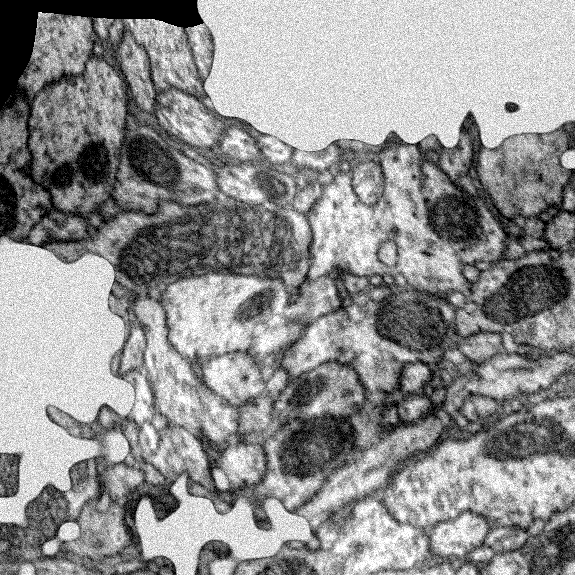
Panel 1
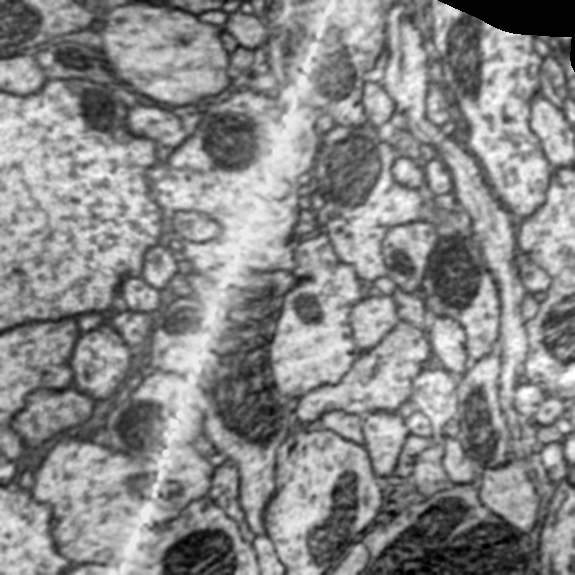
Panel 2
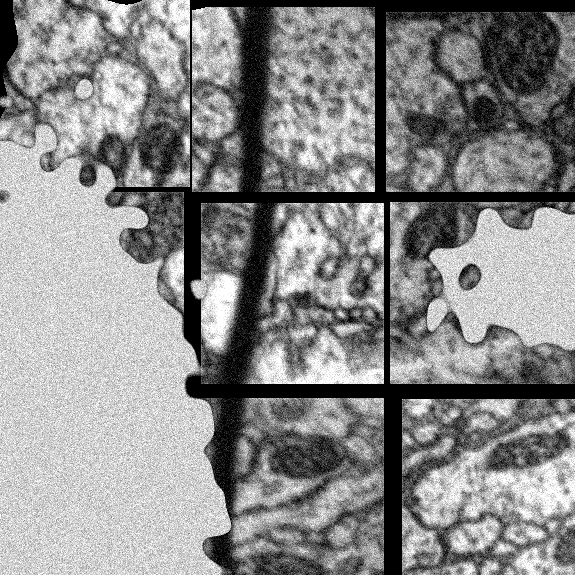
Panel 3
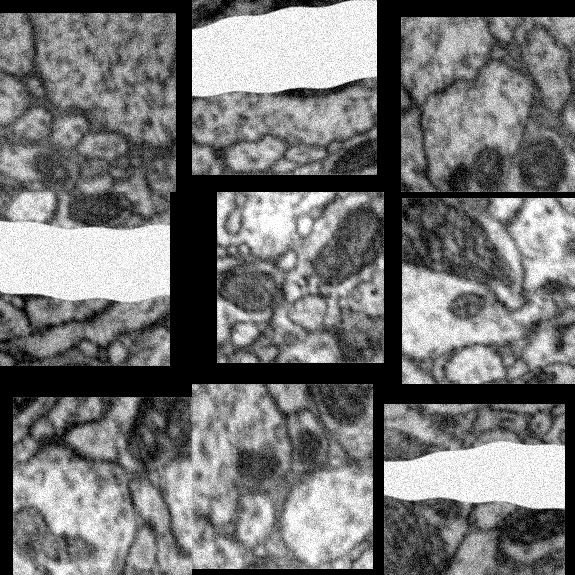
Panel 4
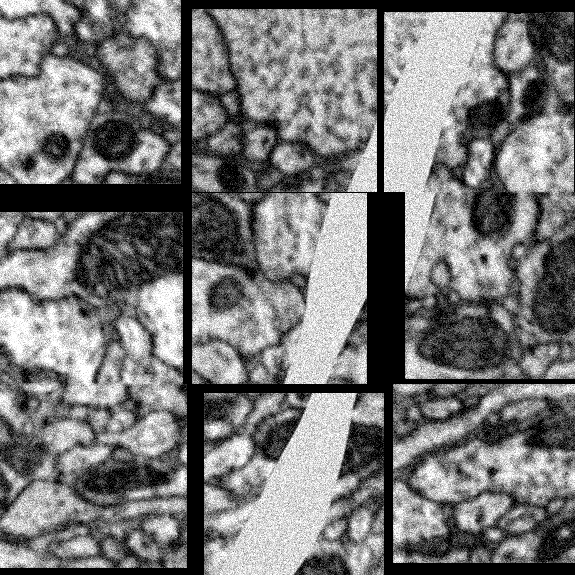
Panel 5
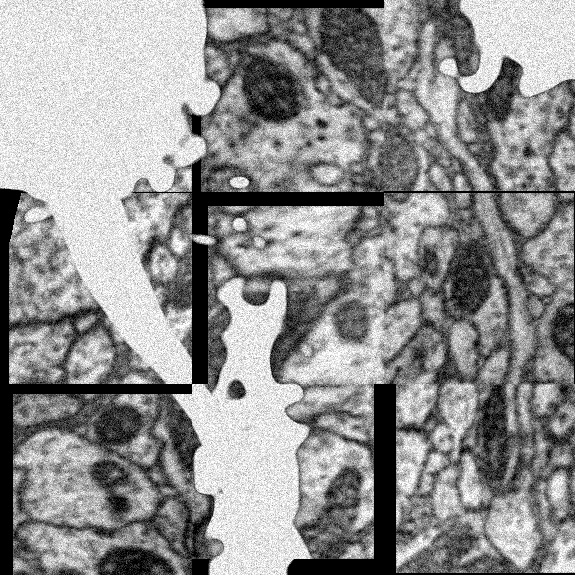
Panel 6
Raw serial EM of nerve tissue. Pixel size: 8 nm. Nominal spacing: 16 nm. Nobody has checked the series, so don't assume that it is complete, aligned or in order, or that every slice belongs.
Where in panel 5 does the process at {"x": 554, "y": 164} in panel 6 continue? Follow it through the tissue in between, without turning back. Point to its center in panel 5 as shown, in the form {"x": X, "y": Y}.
{"x": 474, "y": 517}

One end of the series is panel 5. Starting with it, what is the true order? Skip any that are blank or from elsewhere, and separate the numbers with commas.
5, 6, 2, 1, 4, 3

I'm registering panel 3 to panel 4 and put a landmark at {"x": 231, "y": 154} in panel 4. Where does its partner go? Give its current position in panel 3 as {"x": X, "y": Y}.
{"x": 455, "y": 535}

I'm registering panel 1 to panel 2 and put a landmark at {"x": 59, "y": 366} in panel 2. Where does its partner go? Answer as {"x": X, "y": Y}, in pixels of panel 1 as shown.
{"x": 166, "y": 78}

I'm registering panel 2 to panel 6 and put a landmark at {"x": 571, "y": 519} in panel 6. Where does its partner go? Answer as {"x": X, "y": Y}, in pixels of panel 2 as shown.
{"x": 568, "y": 478}

